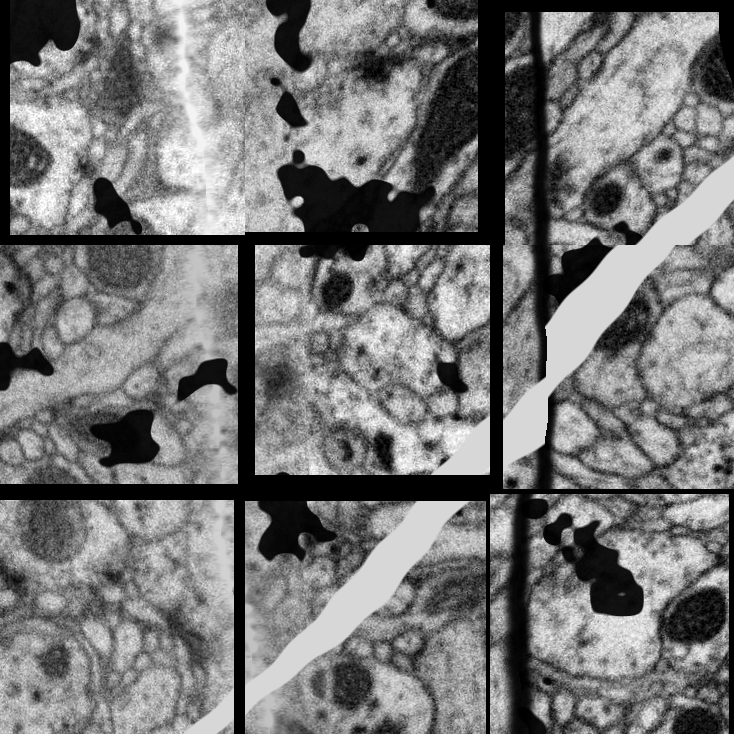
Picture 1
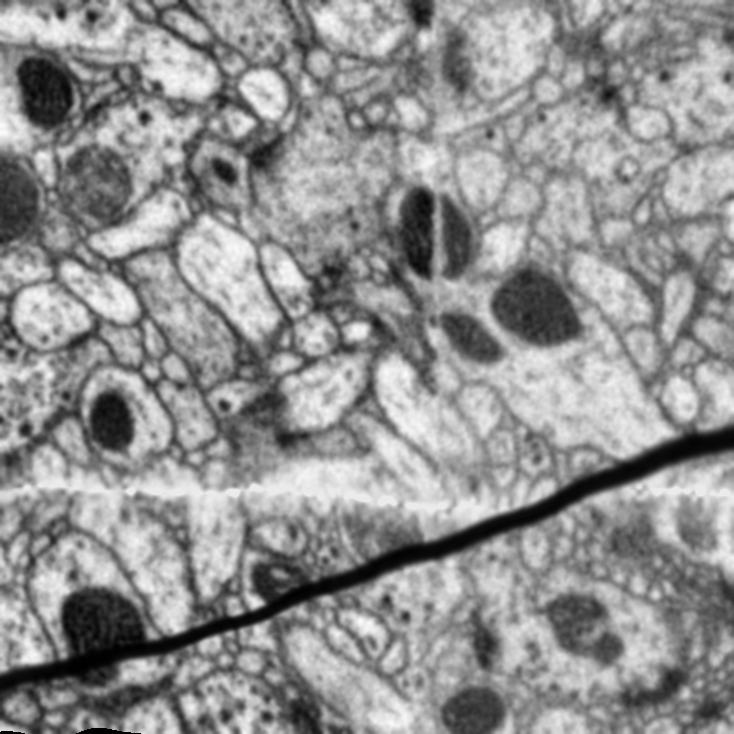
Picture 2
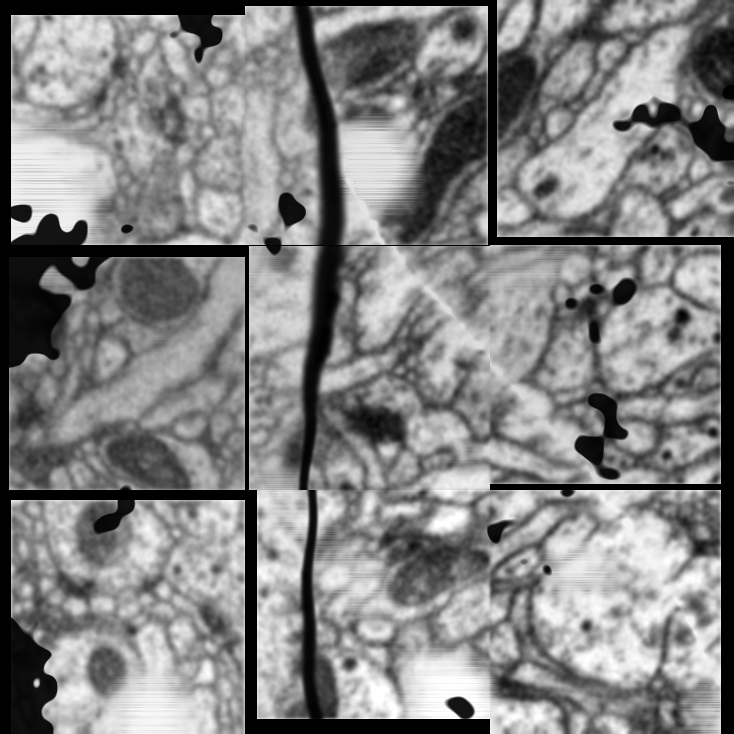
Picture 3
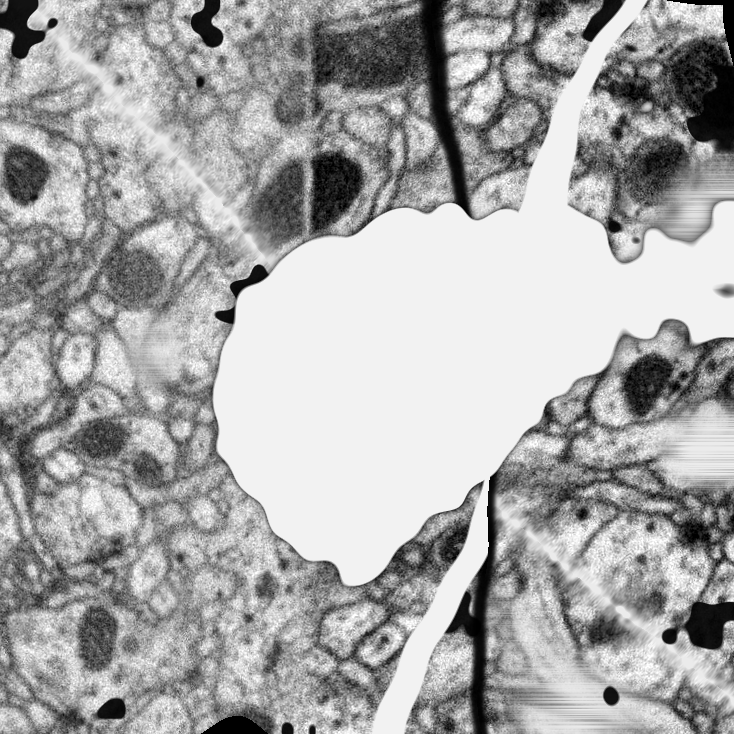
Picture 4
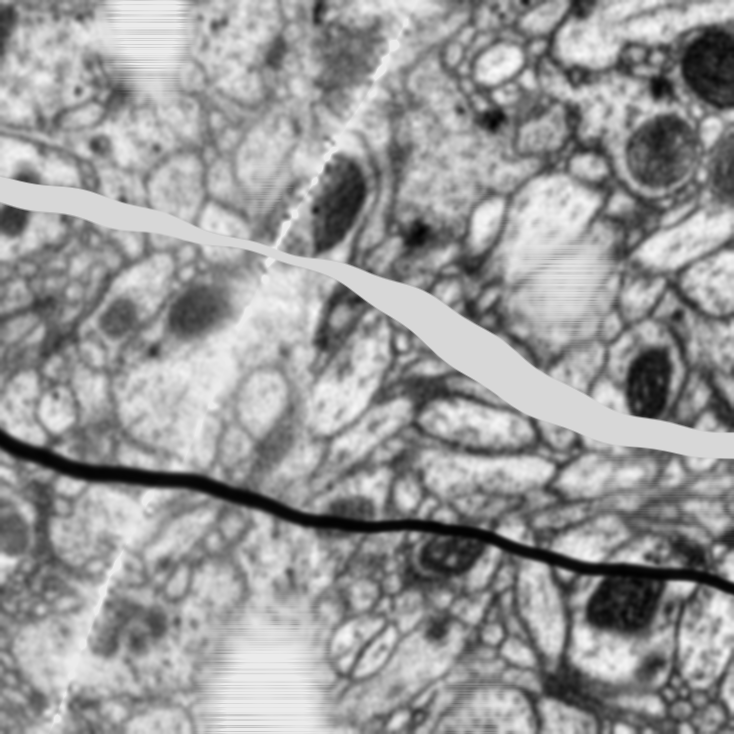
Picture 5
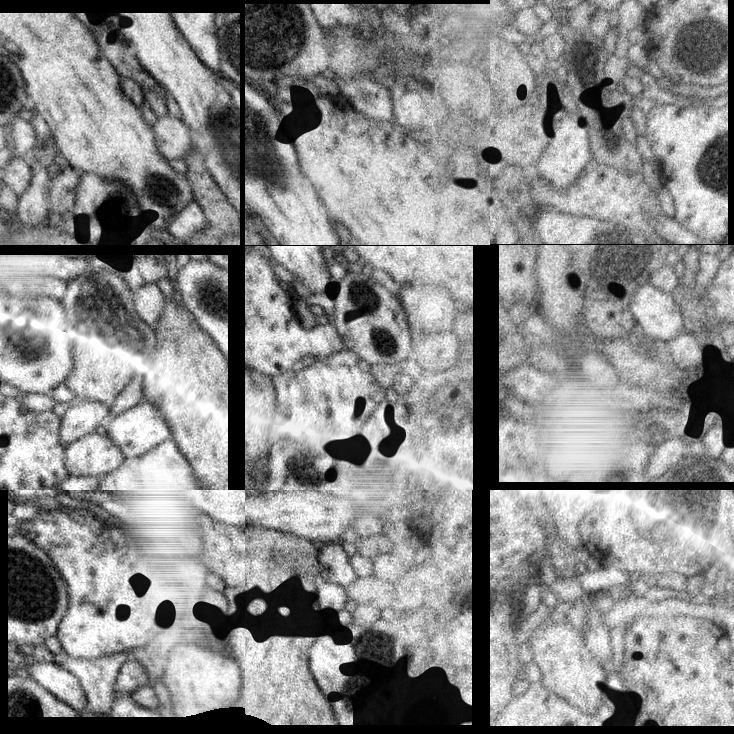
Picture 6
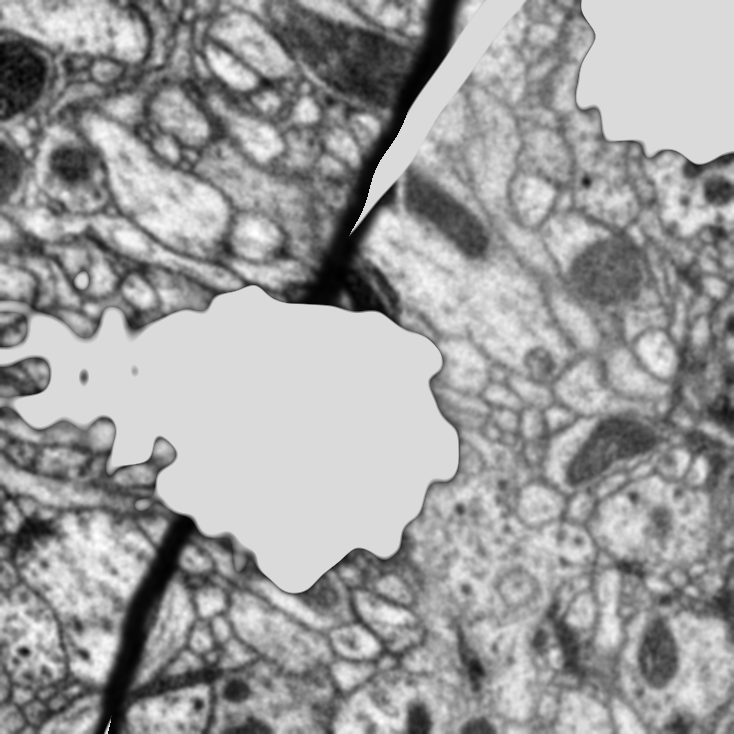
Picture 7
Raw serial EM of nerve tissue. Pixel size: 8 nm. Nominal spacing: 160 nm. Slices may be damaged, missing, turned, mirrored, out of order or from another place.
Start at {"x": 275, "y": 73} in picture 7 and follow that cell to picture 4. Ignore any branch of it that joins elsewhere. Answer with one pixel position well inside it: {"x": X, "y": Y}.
{"x": 483, "y": 33}

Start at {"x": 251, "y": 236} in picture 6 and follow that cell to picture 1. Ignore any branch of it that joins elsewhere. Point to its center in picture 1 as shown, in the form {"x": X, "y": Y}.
{"x": 473, "y": 210}

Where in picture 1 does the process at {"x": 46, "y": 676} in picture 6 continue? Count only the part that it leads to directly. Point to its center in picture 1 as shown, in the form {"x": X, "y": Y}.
{"x": 641, "y": 720}

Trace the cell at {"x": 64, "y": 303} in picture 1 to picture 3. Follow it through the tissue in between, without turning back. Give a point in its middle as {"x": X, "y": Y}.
{"x": 111, "y": 353}

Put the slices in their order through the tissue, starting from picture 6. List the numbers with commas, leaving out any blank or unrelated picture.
6, 1, 3, 7, 4, 5, 2

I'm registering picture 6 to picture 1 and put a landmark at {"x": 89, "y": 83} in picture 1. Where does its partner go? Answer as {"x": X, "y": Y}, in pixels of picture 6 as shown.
{"x": 654, "y": 92}

